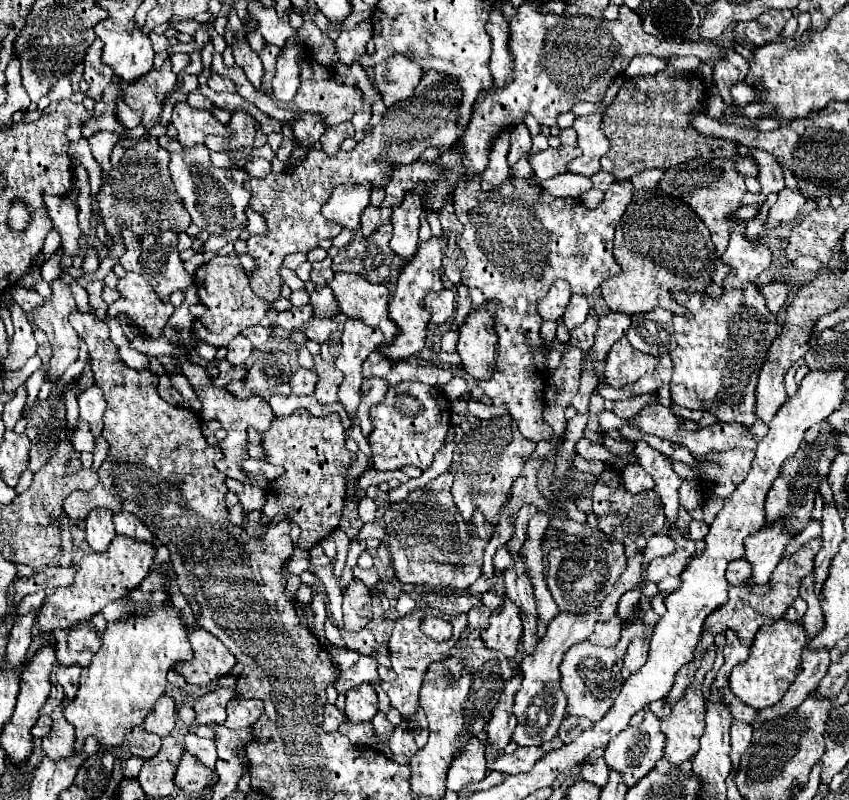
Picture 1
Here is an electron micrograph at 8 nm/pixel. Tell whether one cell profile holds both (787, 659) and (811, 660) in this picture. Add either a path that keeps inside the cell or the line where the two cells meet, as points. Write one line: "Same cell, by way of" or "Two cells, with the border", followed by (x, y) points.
Two cells, with the border (761, 710), (773, 707), (782, 700), (790, 685), (796, 680), (796, 677), (802, 670), (801, 652), (807, 646)

